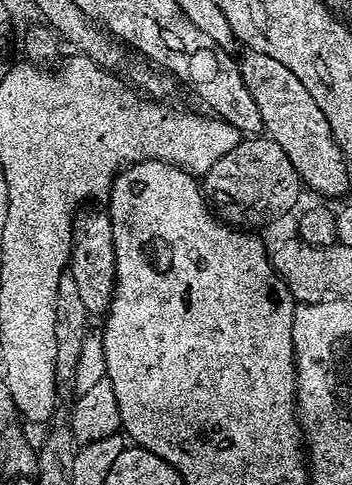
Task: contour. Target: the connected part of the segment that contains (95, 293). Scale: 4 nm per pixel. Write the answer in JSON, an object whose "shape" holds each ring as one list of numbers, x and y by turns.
{"shape":[[82,209,74,216,72,225,72,243,70,244,70,262,68,274,76,281,78,295,81,298,87,316,105,316,110,310,110,302,116,294,118,277,118,254,114,251,114,238,109,214,102,211]]}

